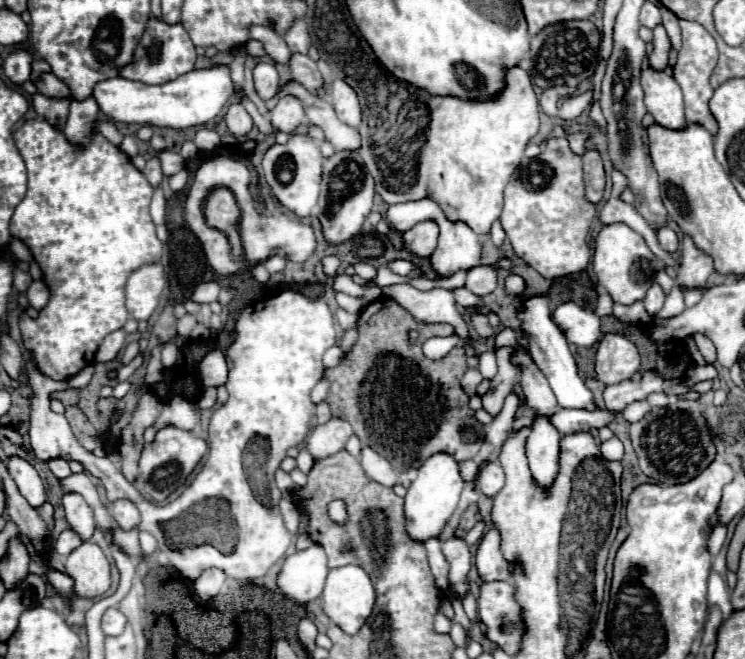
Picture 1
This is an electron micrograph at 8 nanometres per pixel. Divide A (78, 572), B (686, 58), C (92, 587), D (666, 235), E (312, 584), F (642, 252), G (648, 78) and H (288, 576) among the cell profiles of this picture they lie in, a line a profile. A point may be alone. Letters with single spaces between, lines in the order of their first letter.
A C
B
D
E H
F
G

